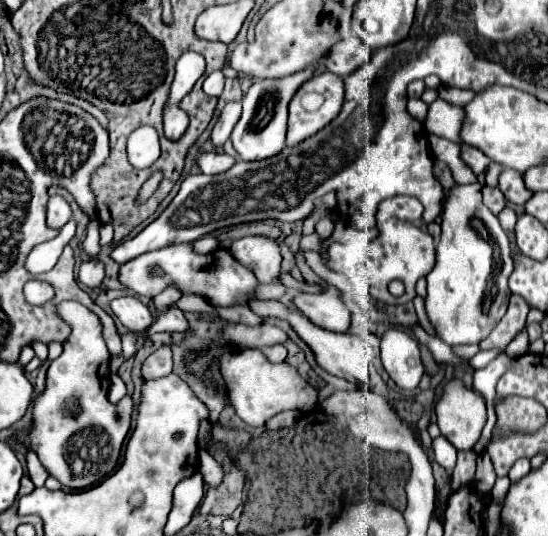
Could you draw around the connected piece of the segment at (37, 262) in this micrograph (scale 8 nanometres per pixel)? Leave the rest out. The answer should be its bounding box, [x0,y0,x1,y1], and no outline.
[27,218,75,274]

